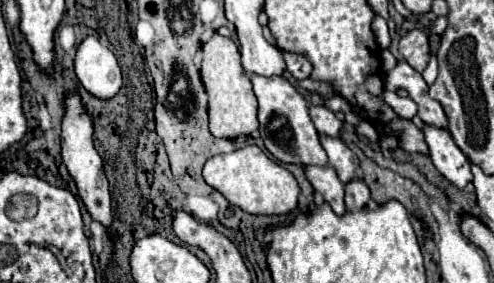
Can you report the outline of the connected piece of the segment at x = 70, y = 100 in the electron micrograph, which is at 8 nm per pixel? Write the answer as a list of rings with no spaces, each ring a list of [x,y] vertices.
[[[68,96],[64,100],[66,106],[66,114],[62,120],[62,160],[70,172],[70,176],[74,178],[76,186],[78,186],[78,194],[86,206],[86,210],[90,212],[92,220],[100,222],[104,228],[112,228],[112,198],[110,198],[110,188],[108,188],[108,180],[104,176],[104,168],[102,168],[102,158],[94,148],[92,142],[92,118],[84,112],[84,106],[80,102],[80,96]]]

